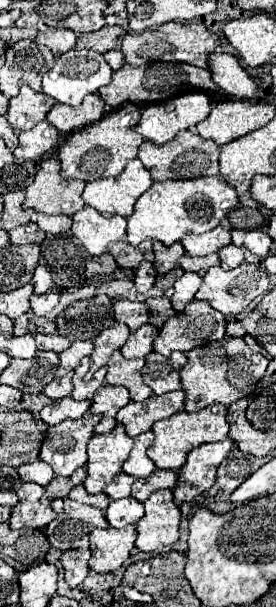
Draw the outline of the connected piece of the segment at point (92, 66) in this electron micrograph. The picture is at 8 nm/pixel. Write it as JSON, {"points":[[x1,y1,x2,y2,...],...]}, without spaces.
{"points":[[71,49,65,55,59,55,53,69,49,69,43,75,43,93,53,97,59,103,65,105,81,105,83,97,89,93,97,93,101,87,105,87,111,81,111,67,103,59,101,53,93,49]]}

